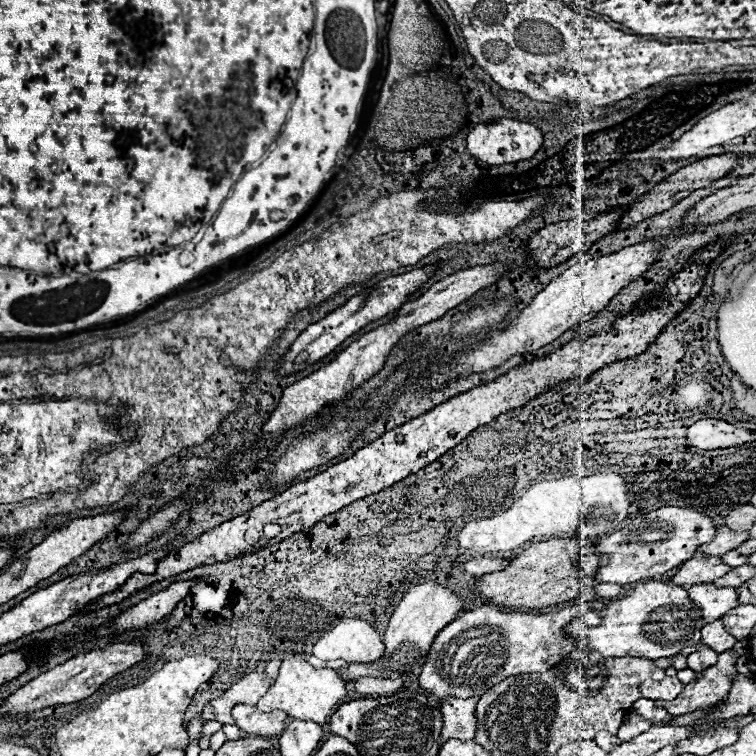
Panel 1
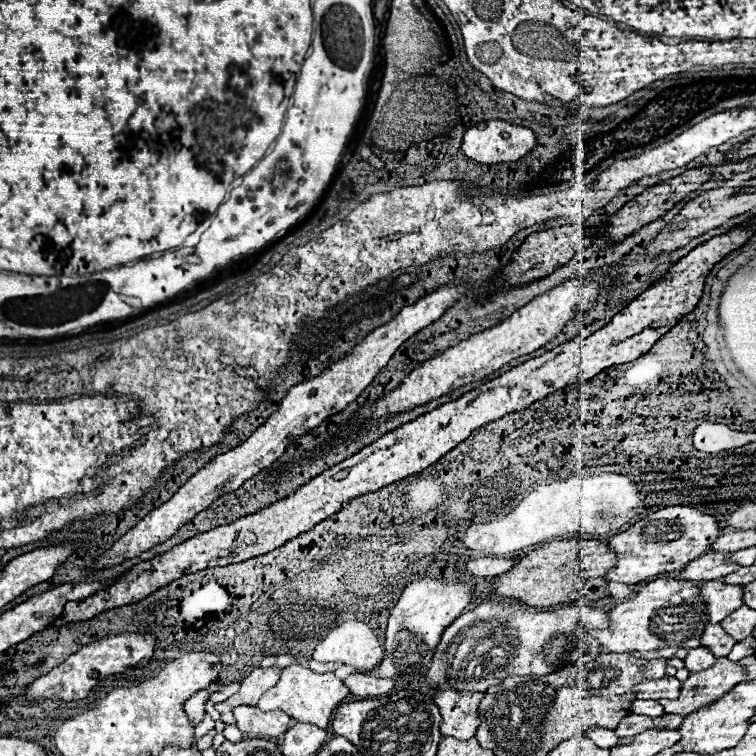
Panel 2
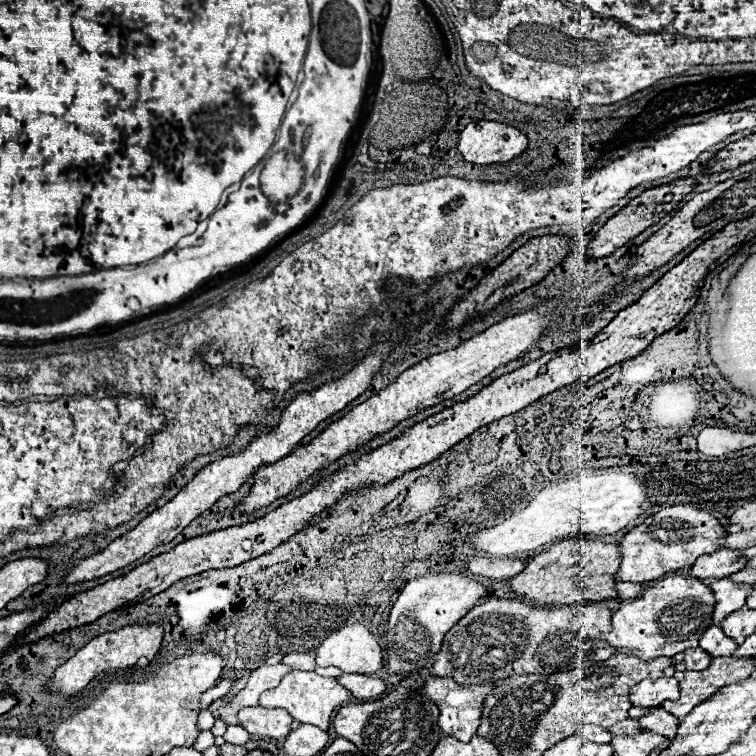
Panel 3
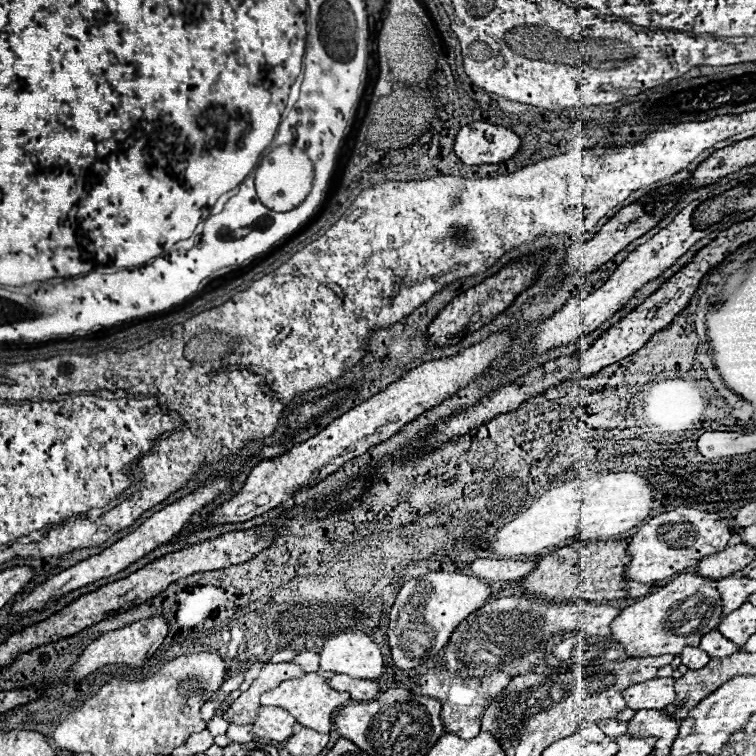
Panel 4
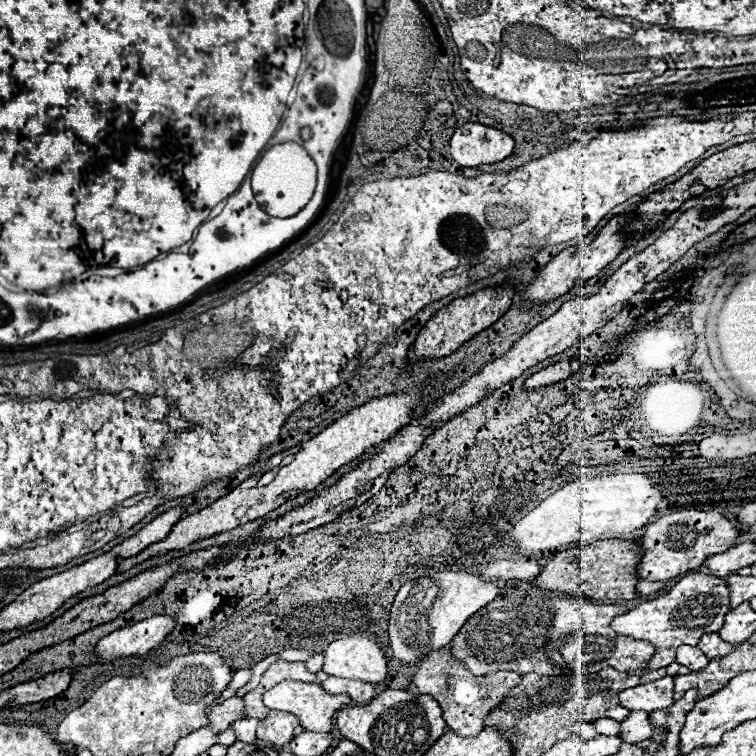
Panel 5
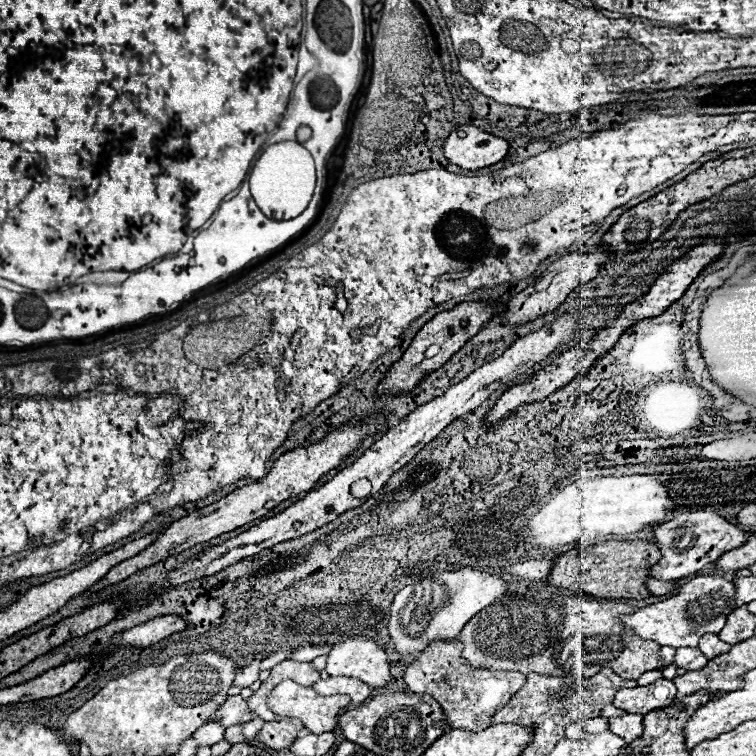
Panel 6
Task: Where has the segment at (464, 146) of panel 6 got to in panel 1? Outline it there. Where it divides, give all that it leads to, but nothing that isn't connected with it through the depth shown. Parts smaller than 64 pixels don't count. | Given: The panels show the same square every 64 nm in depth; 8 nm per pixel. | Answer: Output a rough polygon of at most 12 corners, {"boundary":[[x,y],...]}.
{"boundary":[[502,118],[478,124],[466,148],[492,166],[532,158],[536,124]]}

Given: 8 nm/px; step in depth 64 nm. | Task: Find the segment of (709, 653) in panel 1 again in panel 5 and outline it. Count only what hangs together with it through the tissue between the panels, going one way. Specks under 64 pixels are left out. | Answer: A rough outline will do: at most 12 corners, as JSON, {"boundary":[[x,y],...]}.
{"boundary":[[680,646],[676,660],[688,670],[700,670],[710,660],[696,646]]}

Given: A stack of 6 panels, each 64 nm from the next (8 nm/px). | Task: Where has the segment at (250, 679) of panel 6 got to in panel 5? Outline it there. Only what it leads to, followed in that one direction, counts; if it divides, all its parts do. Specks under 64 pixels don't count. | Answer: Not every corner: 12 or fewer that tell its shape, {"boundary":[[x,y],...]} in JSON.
{"boundary":[[236,670],[232,674],[230,690],[242,688],[250,680],[250,670]]}

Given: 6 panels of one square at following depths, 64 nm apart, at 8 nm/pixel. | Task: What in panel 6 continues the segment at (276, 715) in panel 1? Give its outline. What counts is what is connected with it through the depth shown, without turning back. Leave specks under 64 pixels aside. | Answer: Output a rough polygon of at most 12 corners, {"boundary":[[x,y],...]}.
{"boundary":[[298,718],[264,722],[258,740],[272,750],[292,746],[304,726]]}

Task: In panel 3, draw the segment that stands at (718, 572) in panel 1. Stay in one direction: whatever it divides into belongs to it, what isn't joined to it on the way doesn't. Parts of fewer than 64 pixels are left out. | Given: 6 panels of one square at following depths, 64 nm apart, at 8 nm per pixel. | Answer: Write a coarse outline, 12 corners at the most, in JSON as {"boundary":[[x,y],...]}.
{"boundary":[[720,548],[700,556],[688,576],[728,578],[746,566],[740,550]]}

